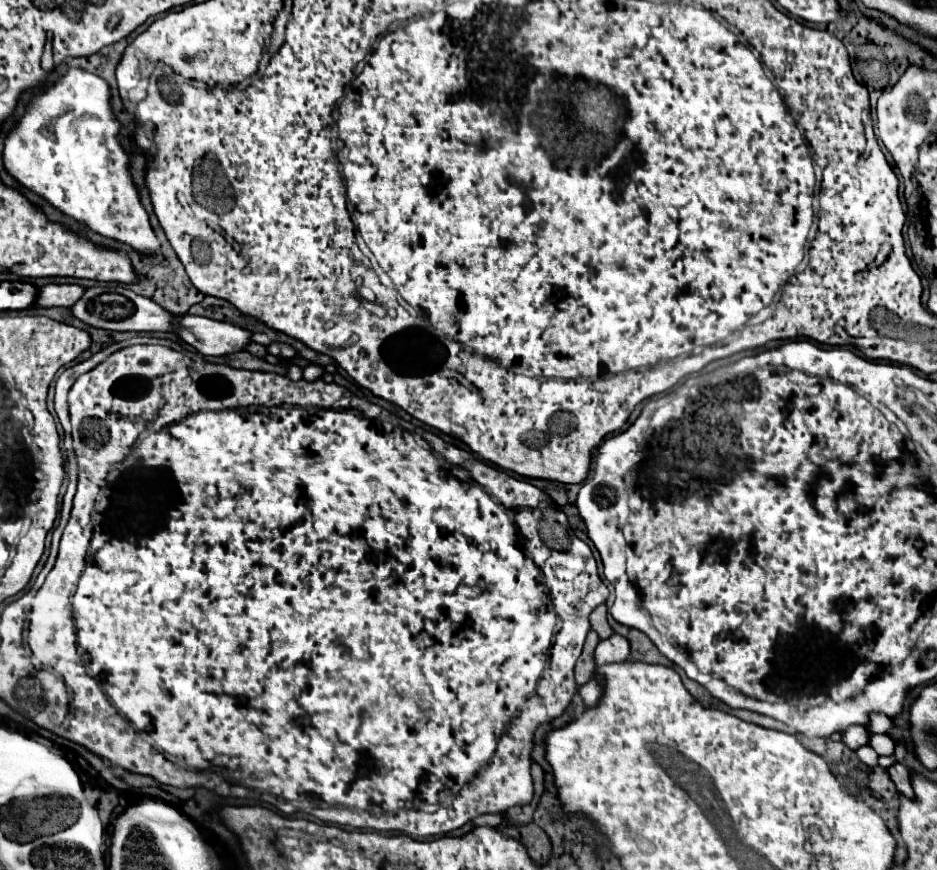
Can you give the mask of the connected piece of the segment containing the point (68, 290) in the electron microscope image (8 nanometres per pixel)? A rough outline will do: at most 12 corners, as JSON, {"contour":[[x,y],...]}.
{"contour":[[46,284],[38,306],[74,306],[86,292],[80,284]]}

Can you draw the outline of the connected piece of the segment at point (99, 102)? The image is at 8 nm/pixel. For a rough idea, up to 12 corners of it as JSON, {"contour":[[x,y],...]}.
{"contour":[[70,68],[4,140],[20,184],[144,254],[102,78]]}

